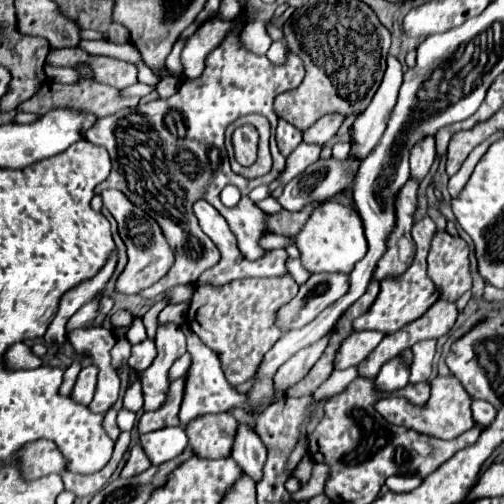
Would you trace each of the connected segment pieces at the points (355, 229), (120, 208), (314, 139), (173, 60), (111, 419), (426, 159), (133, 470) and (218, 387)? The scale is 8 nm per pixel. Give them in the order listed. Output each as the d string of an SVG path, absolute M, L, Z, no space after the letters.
M327 202L315 208L309 220L305 222L305 226L301 228L301 232L297 234L295 244L301 252L299 260L309 274L319 274L319 272L349 274L353 266L367 252L367 240L365 240L361 218L357 216L355 210L341 206L337 202Z
M103 190L101 198L103 198L103 206L119 222L119 234L125 240L127 254L129 254L127 268L123 270L123 274L117 280L117 290L123 294L137 294L137 292L141 292L141 288L147 288L147 286L159 282L169 272L169 268L173 266L173 252L159 228L159 224L149 214L141 212L141 208L137 208L133 202L129 202L129 198L123 192Z
M327 114L327 116L323 116L321 120L317 120L311 128L307 128L303 132L303 142L317 144L317 146L329 144L335 138L335 134L337 134L339 126L343 124L343 120L345 118L339 116L339 114Z
M177 40L175 46L173 46L173 50L171 50L171 54L169 54L169 58L167 58L167 66L169 66L169 70L171 70L173 74L179 74L179 72L183 70L181 60L179 60L179 54L181 54L183 44L185 44L185 40Z
M109 408L105 412L105 418L103 418L103 428L105 428L105 432L109 434L111 440L117 440L117 436L119 436L119 428L115 424L115 416L117 416L117 410L115 408Z
M425 136L425 140L421 140L421 144L413 146L411 152L411 176L417 180L423 180L425 174L429 172L431 164L435 160L435 138L433 136Z
M135 444L135 446L131 448L131 456L129 456L129 460L127 460L125 468L121 470L121 478L137 476L137 474L145 472L145 468L149 468L149 466L151 466L151 462L149 462L149 458L145 456L145 452L143 452L141 444Z
M187 324L181 326L181 330L185 332L187 336L187 352L191 354L191 368L185 376L185 394L183 394L183 402L181 402L181 412L179 412L179 418L181 418L181 426L185 426L189 420L201 416L201 414L209 414L209 412L227 412L235 406L239 408L245 408L245 394L239 394L235 388L229 386L229 382L225 380L223 376L223 370L221 370L221 362L219 362L219 356L207 348L189 328Z

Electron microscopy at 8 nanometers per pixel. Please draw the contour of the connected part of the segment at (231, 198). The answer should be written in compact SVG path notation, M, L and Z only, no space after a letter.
M225 186L225 190L221 192L221 202L225 206L235 206L241 200L241 192L235 186Z

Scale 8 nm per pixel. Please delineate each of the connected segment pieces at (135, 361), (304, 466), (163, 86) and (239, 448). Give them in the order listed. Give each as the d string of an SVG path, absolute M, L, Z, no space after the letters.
M145 338L141 344L135 344L131 348L129 366L135 368L137 372L143 372L145 368L149 368L149 364L153 364L153 356L157 356L155 342L151 338Z
M305 456L294 469L292 475L300 481L301 487L310 479L314 464L315 462L310 456Z
M172 76L161 79L157 85L156 91L160 98L168 98L177 91L178 80Z
M239 424L235 432L235 442L233 442L233 452L231 458L257 482L261 480L261 468L267 458L267 450L257 436L257 432L249 424Z

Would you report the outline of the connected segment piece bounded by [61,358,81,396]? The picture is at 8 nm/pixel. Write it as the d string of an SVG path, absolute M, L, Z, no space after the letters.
M76 358L65 370L65 376L63 376L63 384L61 384L61 394L65 394L65 396L69 396L71 394L71 390L73 390L73 384L75 384L75 380L77 380L77 374L81 371L80 359Z

